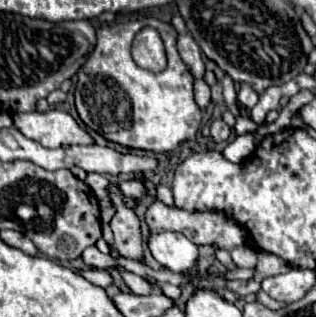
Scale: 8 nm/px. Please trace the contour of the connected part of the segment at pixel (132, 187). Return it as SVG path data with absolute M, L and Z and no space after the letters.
M128 180L128 182L120 182L118 184L124 196L132 196L132 198L142 198L148 196L148 190L144 184L140 184L138 180Z

